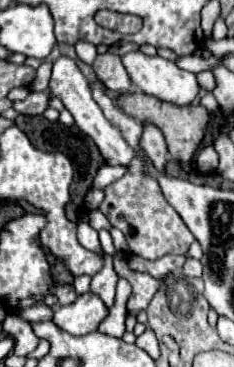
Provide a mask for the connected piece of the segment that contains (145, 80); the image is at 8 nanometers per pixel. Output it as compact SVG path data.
M131 51L121 59L131 83L147 95L175 105L189 105L199 93L195 73L179 69L173 61L159 55L151 57L143 51Z

